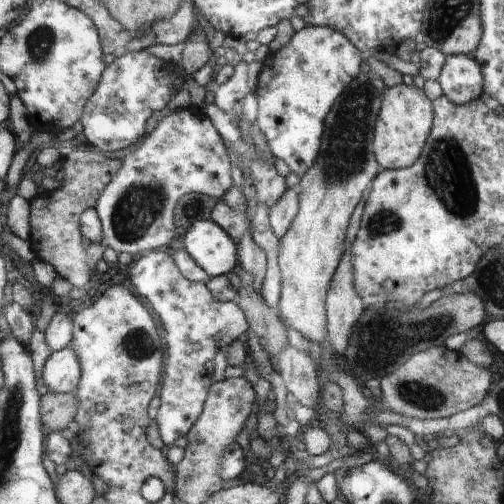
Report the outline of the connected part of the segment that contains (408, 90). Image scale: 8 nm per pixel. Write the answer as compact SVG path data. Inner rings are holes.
M405 83L386 87L383 101L375 124L374 156L382 168L406 168L417 162L429 138L430 126L436 118L436 114L432 114L432 102L416 85L408 86Z

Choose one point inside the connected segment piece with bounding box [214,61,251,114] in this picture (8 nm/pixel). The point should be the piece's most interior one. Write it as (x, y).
(234, 90)

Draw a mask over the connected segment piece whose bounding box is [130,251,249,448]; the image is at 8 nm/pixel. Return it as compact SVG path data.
M150 251L137 258L130 266L136 292L153 305L164 324L164 334L168 336L170 360L166 367L161 406L158 412L160 433L166 448L173 447L182 436L186 436L204 412L210 388L214 380L208 372L210 358L220 352L222 340L233 342L245 339L249 321L245 309L236 301L222 302L214 296L206 282L194 282L182 272L174 255L163 251Z

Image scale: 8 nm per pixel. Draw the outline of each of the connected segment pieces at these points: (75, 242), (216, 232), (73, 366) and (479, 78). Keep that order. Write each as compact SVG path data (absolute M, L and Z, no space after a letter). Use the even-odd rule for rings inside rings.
M73 149L66 152L66 177L64 186L53 192L39 193L32 200L32 248L38 258L49 262L60 276L65 276L70 281L69 285L88 290L91 287L90 281L96 274L96 269L90 261L89 247L84 245L84 234L82 230L81 218L86 210L97 208L102 193L106 187L122 170L124 159L108 158L104 152L98 150Z
M214 220L196 222L186 235L185 246L212 277L230 274L240 265L238 242Z
M70 345L53 352L42 372L43 380L55 393L78 393L83 378L82 362L76 348Z
M447 56L437 81L441 84L443 95L458 106L480 99L484 89L484 74L481 65L472 56Z

